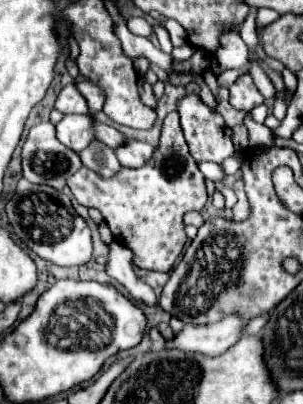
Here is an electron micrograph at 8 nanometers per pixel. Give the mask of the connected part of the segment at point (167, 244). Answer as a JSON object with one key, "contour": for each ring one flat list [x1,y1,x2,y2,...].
{"contour":[[178,112,164,118,160,144,148,166,138,170,122,168,112,178,102,178,94,170,82,166,68,178,68,186,82,206,98,208,102,212,114,238,132,250,138,268,156,272,172,270,186,244,182,216,188,210,202,210,208,200,204,176,188,152,188,144,178,124]]}

